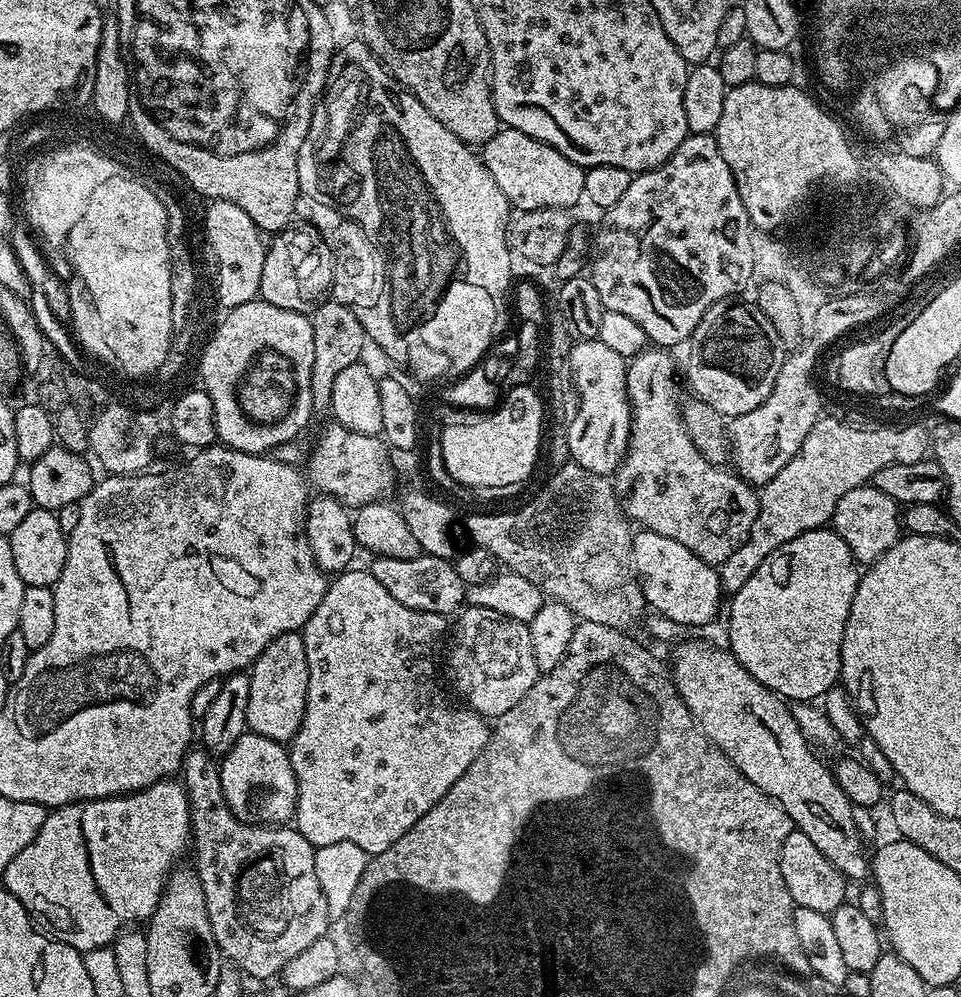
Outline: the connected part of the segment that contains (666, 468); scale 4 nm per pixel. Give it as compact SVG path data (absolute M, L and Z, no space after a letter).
M649 346L643 352L639 352L638 355L628 360L628 401L632 404L632 437L628 443L628 452L625 454L624 460L620 463L618 469L618 477L620 476L618 488L626 497L622 507L629 521L636 523L637 520L641 529L657 532L666 538L674 538L674 542L682 542L682 546L686 546L686 550L690 550L690 554L698 554L698 558L702 558L702 562L719 566L722 562L726 562L726 558L730 558L730 554L734 554L734 550L738 550L738 546L742 546L742 542L746 542L746 538L750 534L750 526L754 526L754 518L758 518L760 497L757 489L749 484L747 480L741 480L735 471L729 470L727 467L710 463L694 446L694 442L684 425L682 395L680 396L680 388L676 385L675 380L676 364L672 361L672 356L668 352L671 351L665 350L660 346Z

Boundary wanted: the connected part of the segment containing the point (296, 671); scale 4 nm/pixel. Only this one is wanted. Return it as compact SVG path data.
M300 632L278 634L255 662L250 671L250 703L246 706L248 731L262 734L262 738L291 742L302 726L306 710L308 667L306 646Z

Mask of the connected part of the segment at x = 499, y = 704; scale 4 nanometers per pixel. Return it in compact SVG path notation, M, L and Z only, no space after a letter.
M471 606L465 607L455 620L450 632L452 645L448 648L448 676L457 694L464 699L461 701L467 707L473 708L480 716L495 718L506 714L510 706L522 702L526 690L530 690L530 686L534 686L534 682L542 675L538 670L538 662L534 662L534 645L530 642L528 626L514 618L506 618L506 614L498 614L498 610Z

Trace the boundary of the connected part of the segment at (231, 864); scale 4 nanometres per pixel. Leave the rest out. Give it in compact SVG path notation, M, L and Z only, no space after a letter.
M202 746L189 748L184 756L182 783L192 810L194 852L196 848L194 871L205 894L214 942L227 959L229 956L233 960L232 964L241 973L256 980L271 981L271 976L279 977L283 973L290 958L302 954L302 950L318 942L318 938L329 935L330 913L316 873L316 849L302 838L295 826L246 824L238 819L224 800L217 757Z

